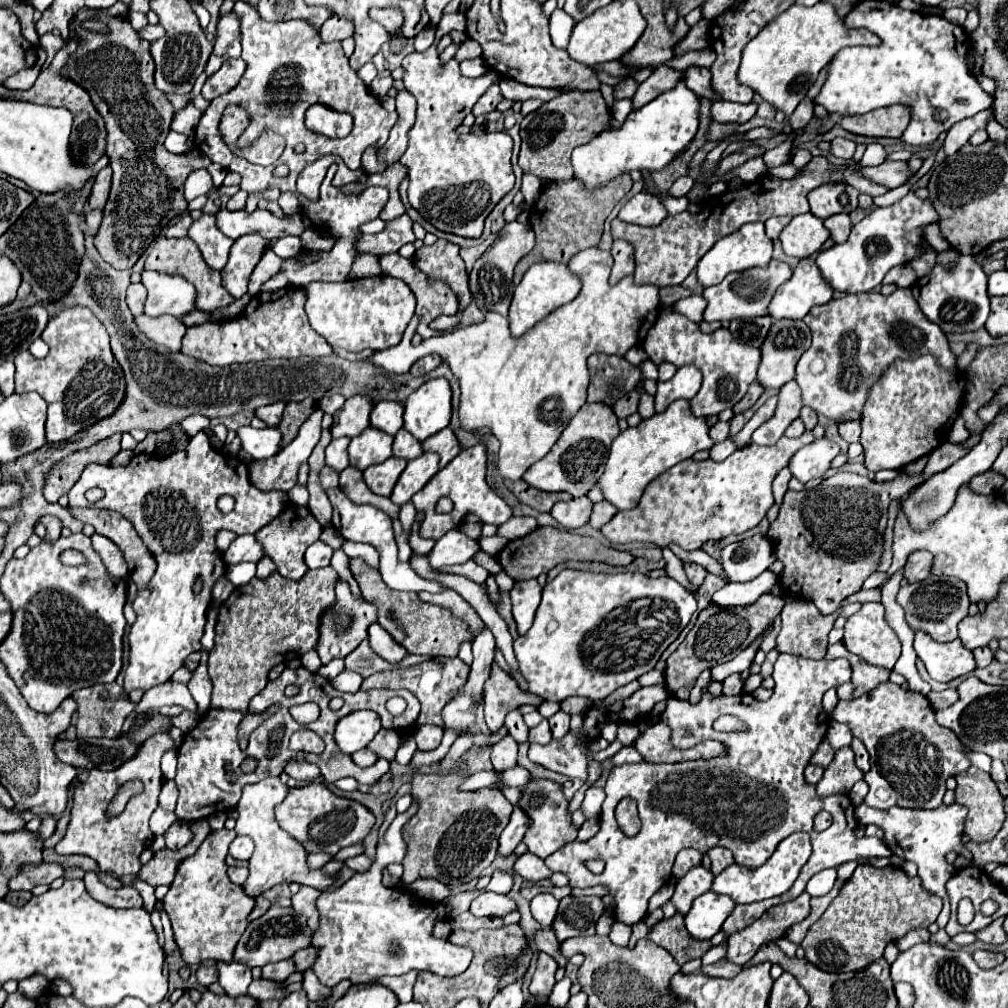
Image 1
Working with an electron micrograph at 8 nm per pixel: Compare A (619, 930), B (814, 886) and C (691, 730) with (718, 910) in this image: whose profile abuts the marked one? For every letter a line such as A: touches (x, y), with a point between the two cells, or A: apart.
A: apart
B: apart
C: touches (727, 916)

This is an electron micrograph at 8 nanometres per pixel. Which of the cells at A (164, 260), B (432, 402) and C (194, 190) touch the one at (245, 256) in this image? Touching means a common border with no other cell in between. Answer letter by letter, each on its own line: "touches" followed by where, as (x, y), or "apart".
A: touches (224, 287)
B: apart
C: apart

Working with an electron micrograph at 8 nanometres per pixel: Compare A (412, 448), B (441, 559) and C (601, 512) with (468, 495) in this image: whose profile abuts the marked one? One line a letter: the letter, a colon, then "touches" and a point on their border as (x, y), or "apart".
A: apart
B: touches (447, 532)
C: apart

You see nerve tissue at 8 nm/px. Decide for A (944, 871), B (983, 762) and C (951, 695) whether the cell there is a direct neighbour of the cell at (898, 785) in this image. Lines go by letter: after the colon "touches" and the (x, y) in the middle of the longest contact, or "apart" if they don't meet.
A: touches (900, 806)
B: touches (968, 758)
C: touches (931, 704)

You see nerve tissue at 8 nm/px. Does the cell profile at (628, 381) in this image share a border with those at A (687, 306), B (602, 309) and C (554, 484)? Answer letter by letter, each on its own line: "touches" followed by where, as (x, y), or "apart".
A: apart
B: touches (589, 370)
C: touches (600, 402)

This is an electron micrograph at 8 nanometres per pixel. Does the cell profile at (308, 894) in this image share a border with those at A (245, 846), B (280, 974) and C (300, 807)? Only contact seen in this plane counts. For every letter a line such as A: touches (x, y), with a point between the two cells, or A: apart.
A: apart
B: apart
C: apart

